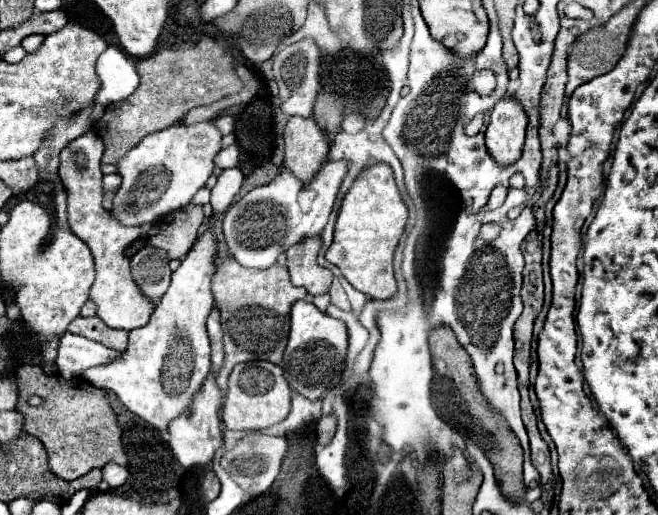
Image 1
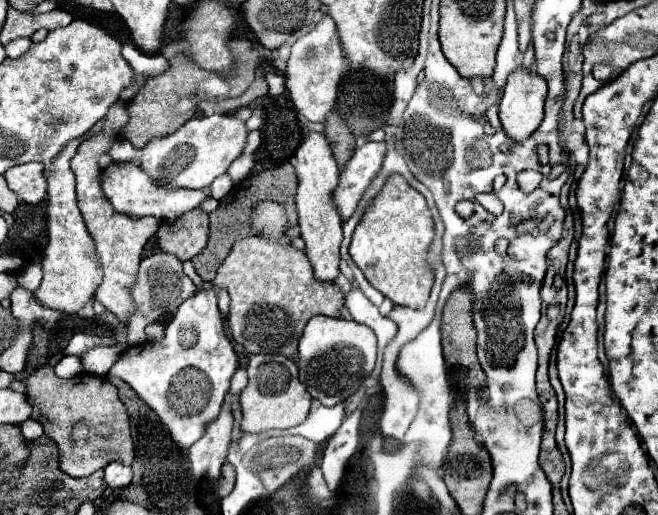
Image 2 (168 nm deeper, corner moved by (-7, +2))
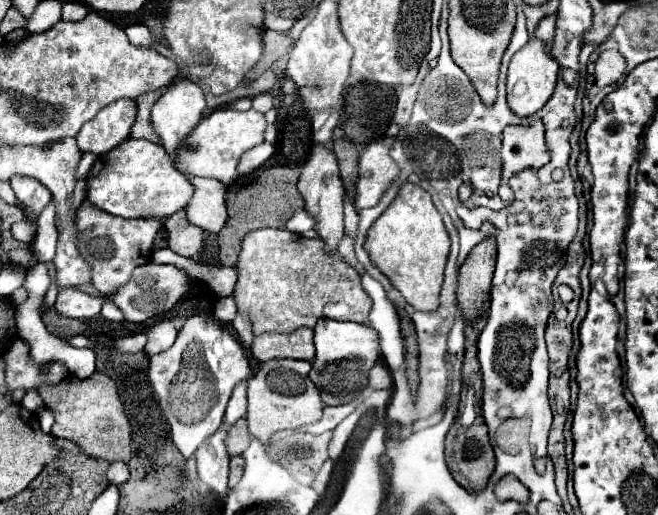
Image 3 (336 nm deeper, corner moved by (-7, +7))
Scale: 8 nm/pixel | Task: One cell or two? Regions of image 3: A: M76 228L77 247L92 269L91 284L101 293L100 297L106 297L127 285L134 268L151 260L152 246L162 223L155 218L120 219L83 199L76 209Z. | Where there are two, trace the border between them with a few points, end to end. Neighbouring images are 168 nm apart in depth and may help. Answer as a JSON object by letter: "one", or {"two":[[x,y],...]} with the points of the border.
{"A":"one"}

